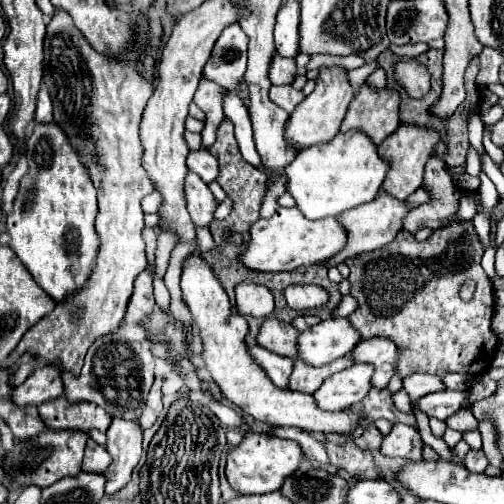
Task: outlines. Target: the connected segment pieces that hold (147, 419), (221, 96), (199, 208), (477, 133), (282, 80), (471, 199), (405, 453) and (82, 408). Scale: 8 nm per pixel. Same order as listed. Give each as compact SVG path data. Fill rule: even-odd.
M157 376L155 382L153 382L153 386L151 386L149 398L147 398L147 402L145 402L145 410L143 410L141 418L139 418L139 424L141 424L143 430L149 428L149 426L153 426L155 418L159 416L159 412L161 412L161 408L163 408L163 404L161 404L161 386L159 386L159 384L161 384L161 378Z
M201 80L199 88L195 92L193 102L207 114L205 128L201 132L203 148L209 148L215 142L215 130L217 130L219 122L225 118L225 112L223 112L225 96L227 96L225 88L217 86L215 82L207 82L207 80Z
M189 172L187 180L185 180L185 198L187 198L187 210L193 218L195 226L209 226L211 220L215 218L215 210L219 206L219 202L215 200L213 192L209 190L209 186L193 172Z
M475 112L475 116L469 118L469 142L477 150L479 158L485 154L485 148L483 148L483 128L485 128L485 124L481 122L479 112Z
M273 54L269 66L269 80L273 84L291 84L295 78L295 60L281 58L281 54Z
M469 192L469 196L461 196L461 210L457 210L457 214L461 214L461 218L473 220L477 210L479 210L479 200L477 200L475 192Z
M395 424L393 430L383 438L381 452L387 456L399 456L419 462L423 456L423 440L417 428L407 424Z
M65 396L55 398L53 402L43 402L39 406L39 414L45 420L45 424L53 430L85 430L97 428L105 432L111 424L111 414L105 414L99 406L93 406L93 402L79 402L73 406Z

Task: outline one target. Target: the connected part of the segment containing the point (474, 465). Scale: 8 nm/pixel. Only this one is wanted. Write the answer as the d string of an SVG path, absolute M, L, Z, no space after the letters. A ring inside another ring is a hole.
M471 450L471 452L467 452L467 456L465 456L465 466L467 466L471 472L483 472L487 464L489 464L489 462L487 462L483 450Z

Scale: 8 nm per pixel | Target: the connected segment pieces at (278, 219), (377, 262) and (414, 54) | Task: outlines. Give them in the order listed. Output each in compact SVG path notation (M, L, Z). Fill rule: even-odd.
M297 206L277 208L277 212L267 220L259 220L251 226L251 240L247 250L241 254L241 262L257 272L279 272L295 270L299 266L311 266L315 262L327 262L345 246L345 228L337 218L307 220Z
M473 222L465 224L467 226L449 226L449 230L435 230L425 242L417 242L407 230L401 230L391 244L345 260L351 270L351 296L359 300L359 308L349 314L349 322L361 332L363 338L387 336L397 342L401 350L397 374L403 378L411 376L413 372L437 374L441 378L457 372L477 378L489 370L489 364L495 358L497 336L491 328L491 318L495 312L495 290L481 266L483 244L479 236L475 238L475 226ZM465 280L475 282L471 300L463 300L459 296L461 284Z
M415 43L415 44L406 44L402 46L396 46L391 44L389 49L398 56L408 56L410 59L417 58L421 54L429 50L429 47L426 43Z

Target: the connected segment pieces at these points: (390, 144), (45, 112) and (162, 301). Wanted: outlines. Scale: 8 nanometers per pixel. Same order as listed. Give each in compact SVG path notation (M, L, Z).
M399 124L399 128L389 138L385 138L385 142L379 144L379 154L391 160L391 168L383 182L383 190L393 194L395 198L407 198L409 194L413 194L423 184L423 168L431 158L439 140L441 140L441 134L431 126Z
M45 86L39 92L39 102L37 102L37 112L35 112L35 122L51 122L53 120L53 104L49 98L49 92Z
M153 267L153 288L156 304L163 311L168 312L170 308L170 293L165 286L164 280L157 276L156 267Z

